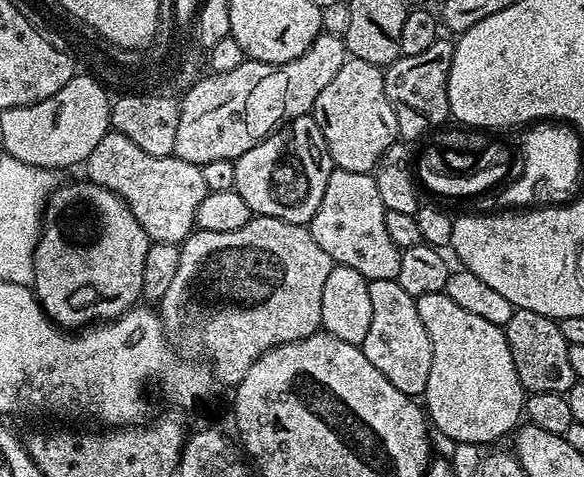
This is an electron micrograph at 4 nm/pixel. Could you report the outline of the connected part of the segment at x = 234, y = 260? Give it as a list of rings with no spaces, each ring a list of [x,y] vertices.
[[[251,215],[240,230],[231,232],[217,232],[216,230],[195,230],[182,241],[180,245],[180,267],[164,298],[160,301],[160,315],[162,317],[162,326],[166,330],[167,337],[175,345],[178,344],[199,344],[202,352],[207,356],[209,367],[214,373],[214,379],[219,385],[230,384],[236,386],[248,374],[252,362],[260,358],[268,350],[272,350],[281,344],[296,342],[308,338],[314,332],[322,328],[322,315],[320,314],[320,302],[324,299],[324,281],[328,279],[328,274],[334,269],[334,261],[324,254],[324,250],[316,243],[316,238],[312,238],[309,227],[292,222],[284,222],[280,218],[268,218],[267,216]]]

